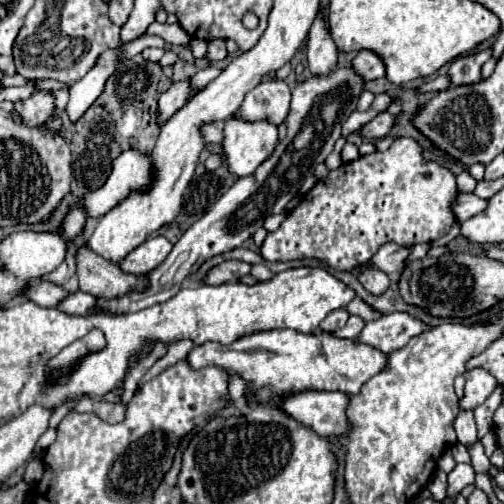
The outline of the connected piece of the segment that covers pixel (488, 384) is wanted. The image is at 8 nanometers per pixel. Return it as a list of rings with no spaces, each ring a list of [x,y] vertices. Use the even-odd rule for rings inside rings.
[[[482,368],[466,370],[464,378],[466,378],[466,386],[464,386],[464,396],[460,398],[460,408],[462,410],[474,410],[474,408],[478,408],[480,404],[486,402],[486,398],[498,386],[496,378],[490,376]]]

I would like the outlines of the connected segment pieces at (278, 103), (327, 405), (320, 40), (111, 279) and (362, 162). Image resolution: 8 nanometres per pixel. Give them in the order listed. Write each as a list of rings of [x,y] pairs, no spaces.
[[[268,80],[260,82],[246,94],[238,110],[238,116],[244,120],[268,118],[270,122],[280,124],[288,116],[288,106],[290,106],[288,86],[282,80]]]
[[[310,390],[286,396],[282,410],[316,430],[320,436],[346,438],[350,432],[346,404],[350,404],[350,396],[344,392]]]
[[[318,12],[316,20],[310,28],[306,54],[308,54],[308,66],[310,66],[312,74],[328,74],[336,68],[338,48],[326,28],[324,12]]]
[[[86,244],[78,246],[76,252],[76,274],[80,278],[80,290],[92,296],[122,296],[132,288],[144,288],[146,276],[132,276],[92,252]]]
[[[398,138],[388,150],[360,156],[318,180],[282,226],[266,236],[260,256],[268,262],[318,258],[330,268],[352,270],[368,262],[386,242],[412,246],[448,234],[456,222],[452,210],[456,198],[458,188],[452,170],[424,160],[416,140]]]

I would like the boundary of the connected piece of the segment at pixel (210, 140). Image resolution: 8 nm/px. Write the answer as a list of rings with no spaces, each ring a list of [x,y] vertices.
[[[212,122],[202,128],[206,144],[220,144],[222,142],[222,132],[224,132],[224,122]]]

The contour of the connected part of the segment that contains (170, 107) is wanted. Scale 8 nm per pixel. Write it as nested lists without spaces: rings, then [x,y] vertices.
[[[190,78],[174,82],[158,100],[158,122],[164,124],[176,110],[180,110],[190,96]]]

